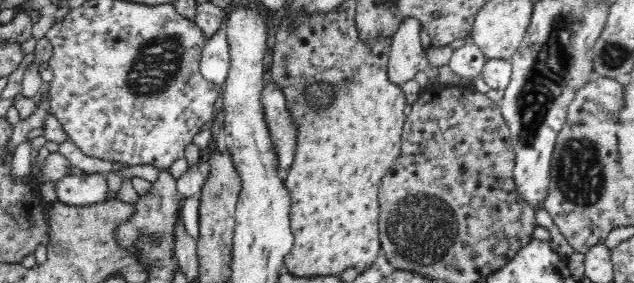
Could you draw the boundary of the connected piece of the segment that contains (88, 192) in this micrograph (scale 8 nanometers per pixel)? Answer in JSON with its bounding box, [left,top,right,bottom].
[55,172,109,207]

